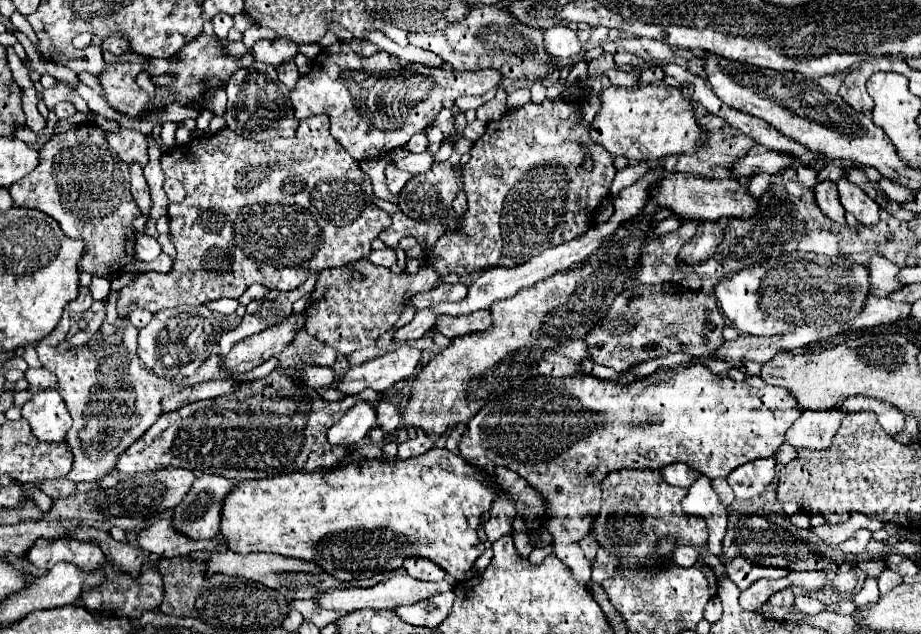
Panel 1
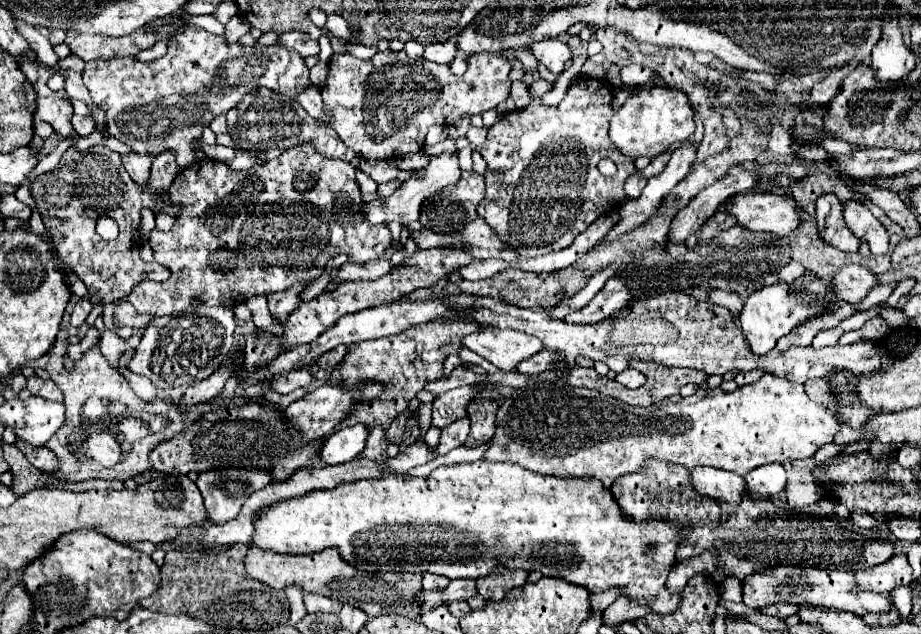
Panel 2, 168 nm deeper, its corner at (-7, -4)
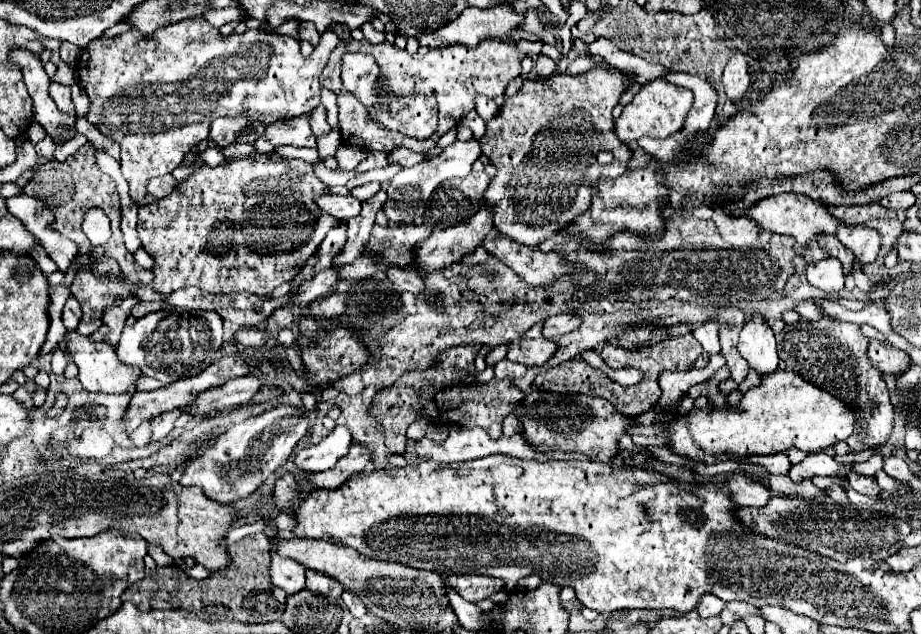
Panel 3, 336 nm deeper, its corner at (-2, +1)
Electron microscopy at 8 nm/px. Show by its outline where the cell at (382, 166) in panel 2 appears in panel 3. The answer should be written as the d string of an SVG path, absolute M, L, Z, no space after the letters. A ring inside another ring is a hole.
M314 163L314 173L316 173L316 177L328 187L345 186L346 181L356 175L356 171L348 171L348 173L346 173L346 171L326 169L324 163Z

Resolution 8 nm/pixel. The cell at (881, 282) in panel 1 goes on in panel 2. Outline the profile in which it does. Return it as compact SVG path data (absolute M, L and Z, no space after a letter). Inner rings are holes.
M849 264L841 268L831 280L839 300L845 302L861 302L875 286L879 286L879 276L869 268L859 264Z

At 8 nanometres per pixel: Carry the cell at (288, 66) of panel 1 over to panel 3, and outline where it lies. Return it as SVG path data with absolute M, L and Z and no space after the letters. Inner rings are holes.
M322 105L310 113L310 125L312 125L312 131L314 131L314 135L316 135L316 137L326 135L326 133L330 133L330 131L332 131L332 129L330 129L330 125L326 123L326 111L324 111L324 107L322 107Z

